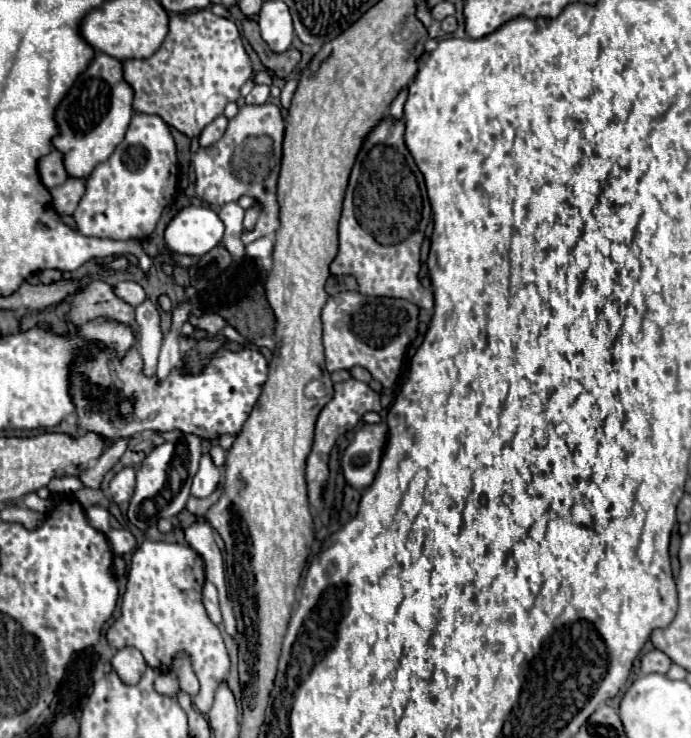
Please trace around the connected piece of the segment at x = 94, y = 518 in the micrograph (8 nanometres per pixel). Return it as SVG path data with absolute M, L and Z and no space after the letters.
M92 506L85 510L87 520L93 527L107 533L110 530L110 512L107 509L98 506Z

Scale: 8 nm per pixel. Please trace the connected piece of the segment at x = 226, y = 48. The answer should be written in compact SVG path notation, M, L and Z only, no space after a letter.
M209 9L173 15L169 19L169 33L161 47L147 59L123 61L123 79L133 89L133 109L135 113L147 113L161 117L169 127L195 139L201 131L223 113L229 101L237 101L239 87L251 77L251 61L243 47L237 25L231 19L217 17Z

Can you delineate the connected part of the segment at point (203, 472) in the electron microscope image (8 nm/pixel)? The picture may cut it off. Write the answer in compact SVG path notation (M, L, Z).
M205 453L201 457L201 467L193 479L193 487L191 487L191 495L195 497L209 497L221 483L221 469L215 467L213 459L209 453Z

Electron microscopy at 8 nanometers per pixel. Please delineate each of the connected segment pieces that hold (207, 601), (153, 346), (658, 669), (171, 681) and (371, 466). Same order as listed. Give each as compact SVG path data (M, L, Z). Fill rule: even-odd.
M205 581L203 585L203 604L211 621L216 625L222 623L218 592L211 581Z
M145 299L137 307L137 327L139 327L139 351L145 361L145 373L153 375L157 367L159 349L163 345L163 331L161 331L161 313L159 305L151 299Z
M659 649L645 653L645 657L641 659L643 673L667 673L671 669L671 665L673 665L673 661Z
M163 671L155 680L155 689L163 695L175 696L180 689L179 681L173 673Z
M385 421L377 425L363 425L353 443L343 453L343 473L353 489L367 489L381 465L385 445L389 441L389 429Z

